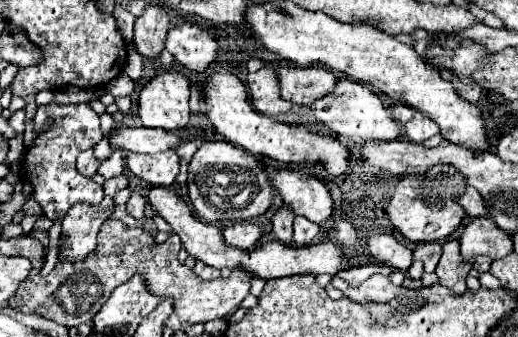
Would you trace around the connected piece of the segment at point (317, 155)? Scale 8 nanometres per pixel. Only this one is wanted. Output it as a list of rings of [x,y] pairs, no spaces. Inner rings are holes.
[[[218,69],[212,73],[212,77],[208,79],[208,83],[204,85],[204,93],[206,93],[206,115],[212,121],[212,125],[216,127],[218,133],[222,133],[226,137],[228,143],[242,147],[244,151],[252,153],[252,155],[262,155],[262,157],[270,157],[278,163],[298,163],[298,165],[322,165],[326,169],[326,173],[330,177],[342,177],[350,173],[350,159],[360,159],[348,145],[344,145],[342,141],[334,139],[334,137],[326,137],[326,135],[318,135],[312,133],[308,127],[302,125],[286,125],[280,123],[272,117],[260,115],[252,109],[252,105],[248,103],[248,93],[244,83],[224,71]]]

